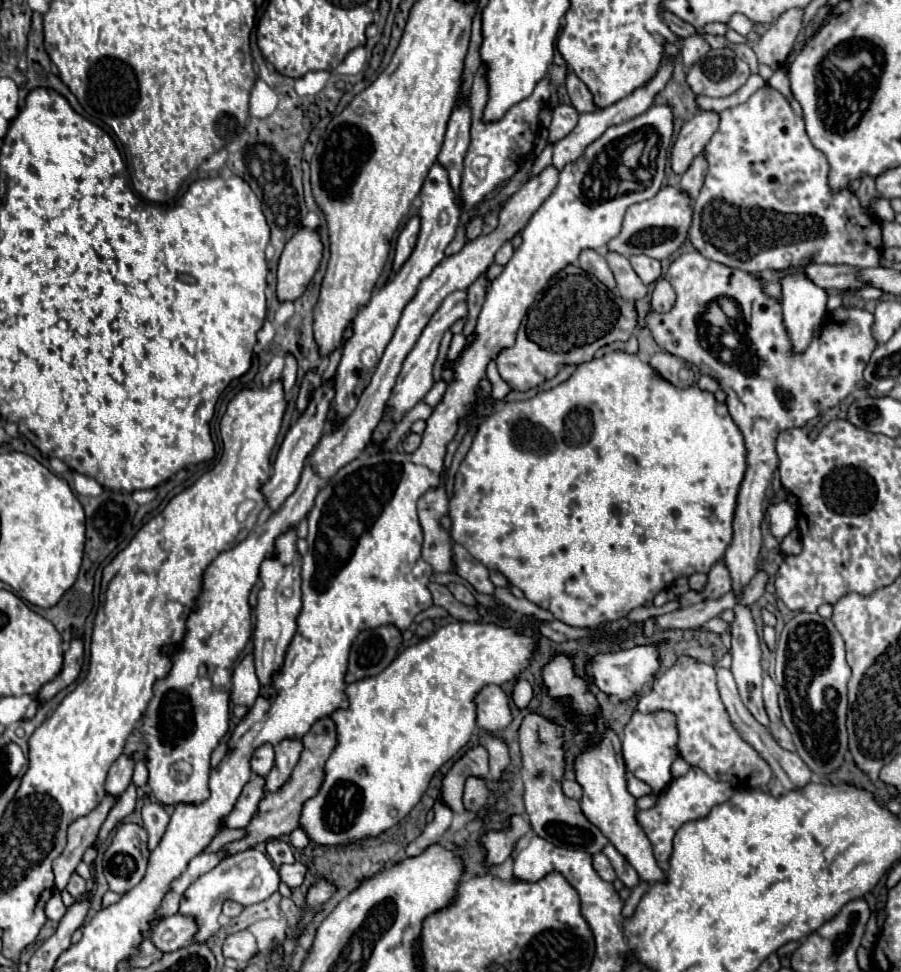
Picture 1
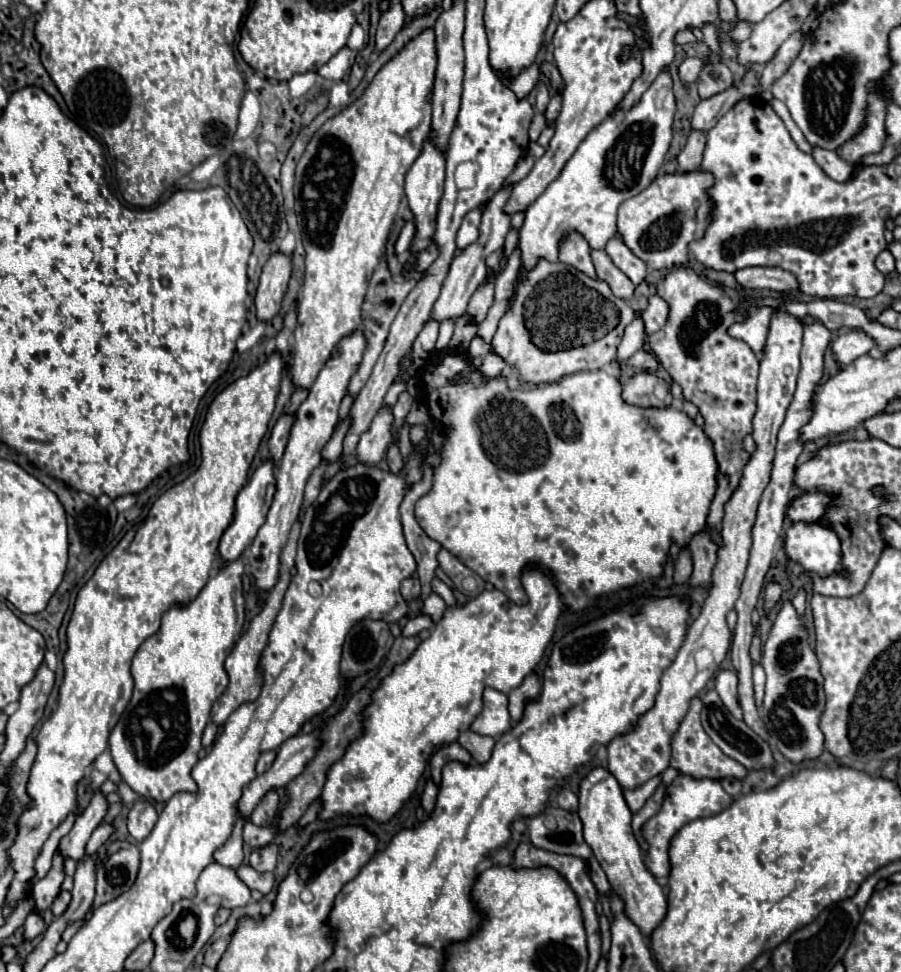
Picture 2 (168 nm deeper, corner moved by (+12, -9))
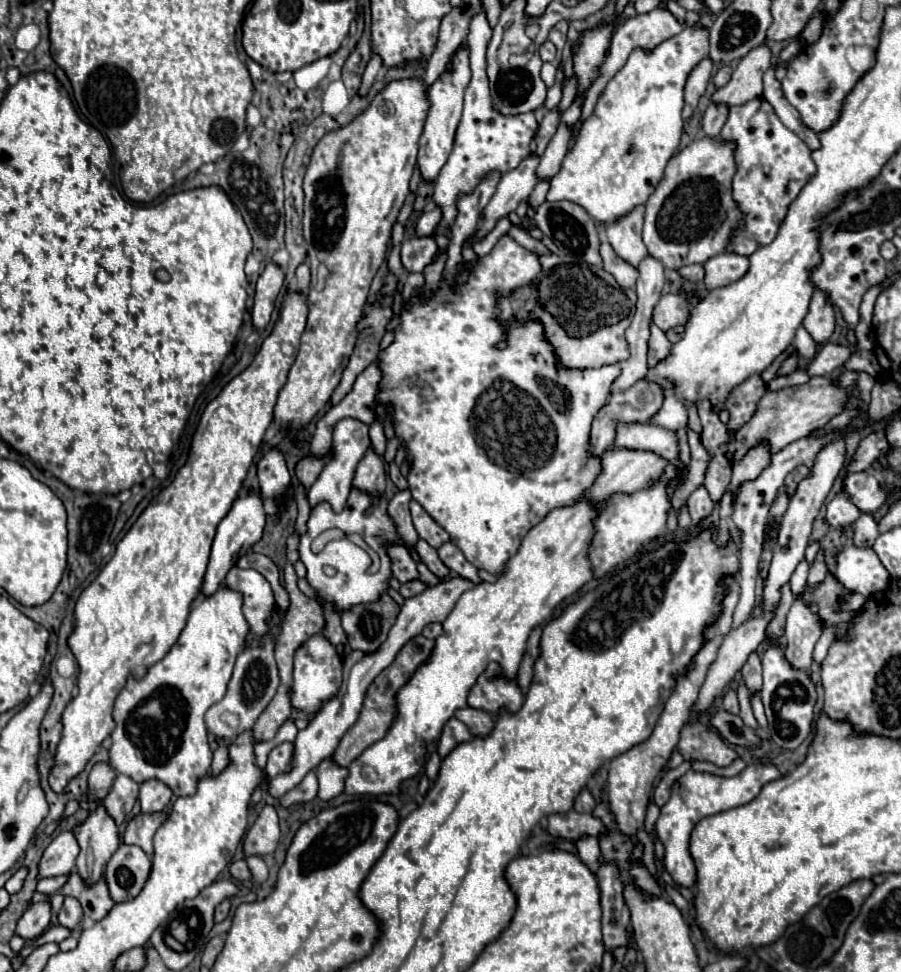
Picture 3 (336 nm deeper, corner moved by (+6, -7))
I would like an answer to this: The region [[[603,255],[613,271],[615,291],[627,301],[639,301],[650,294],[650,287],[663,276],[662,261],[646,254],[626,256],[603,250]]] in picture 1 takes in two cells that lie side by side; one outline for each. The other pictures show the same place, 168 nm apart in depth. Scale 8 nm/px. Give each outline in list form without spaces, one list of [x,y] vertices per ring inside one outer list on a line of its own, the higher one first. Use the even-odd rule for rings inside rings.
[[[603,250],[603,255],[613,271],[616,283],[615,291],[627,301],[639,301],[650,294],[650,287],[643,284],[643,281],[629,263],[626,256],[613,251]]]
[[[646,254],[630,256],[629,263],[637,276],[643,281],[643,284],[649,287],[653,286],[663,276],[662,261],[654,260]]]

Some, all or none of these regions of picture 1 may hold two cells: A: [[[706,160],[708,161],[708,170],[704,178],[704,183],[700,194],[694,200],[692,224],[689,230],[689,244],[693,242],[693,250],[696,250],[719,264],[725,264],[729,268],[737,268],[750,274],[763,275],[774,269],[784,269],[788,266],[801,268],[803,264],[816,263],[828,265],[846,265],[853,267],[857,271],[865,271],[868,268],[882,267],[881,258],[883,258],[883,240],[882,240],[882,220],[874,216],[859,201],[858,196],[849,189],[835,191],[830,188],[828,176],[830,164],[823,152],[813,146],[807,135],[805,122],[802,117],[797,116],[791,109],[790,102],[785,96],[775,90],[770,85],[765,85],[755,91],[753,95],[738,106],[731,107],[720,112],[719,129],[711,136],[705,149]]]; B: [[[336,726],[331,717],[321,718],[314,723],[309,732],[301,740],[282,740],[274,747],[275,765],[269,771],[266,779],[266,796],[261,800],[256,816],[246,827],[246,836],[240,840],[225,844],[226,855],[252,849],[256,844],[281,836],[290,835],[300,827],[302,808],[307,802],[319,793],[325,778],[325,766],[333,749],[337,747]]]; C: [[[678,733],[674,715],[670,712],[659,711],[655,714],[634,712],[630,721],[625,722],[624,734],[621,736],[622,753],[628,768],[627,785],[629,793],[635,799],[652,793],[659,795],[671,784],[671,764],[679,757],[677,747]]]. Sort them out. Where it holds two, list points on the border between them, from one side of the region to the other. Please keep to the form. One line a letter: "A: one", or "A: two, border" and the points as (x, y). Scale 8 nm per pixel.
A: one
B: two, border (300, 741), (300, 755), (290, 777), (279, 789), (266, 791)
C: two, border (628, 773), (632, 772), (642, 779), (653, 792)

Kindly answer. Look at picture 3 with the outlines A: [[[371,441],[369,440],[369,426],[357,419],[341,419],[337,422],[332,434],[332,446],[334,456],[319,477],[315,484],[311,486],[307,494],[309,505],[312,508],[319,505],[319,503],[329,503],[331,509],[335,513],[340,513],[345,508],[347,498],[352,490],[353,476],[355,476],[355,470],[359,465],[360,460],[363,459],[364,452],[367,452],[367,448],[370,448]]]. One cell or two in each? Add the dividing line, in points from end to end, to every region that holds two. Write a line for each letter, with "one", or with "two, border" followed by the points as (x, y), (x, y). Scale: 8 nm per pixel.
A: one

